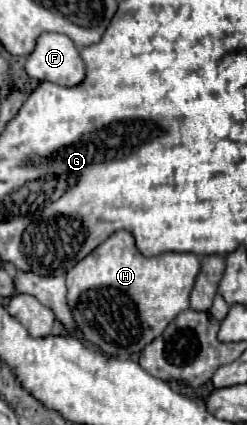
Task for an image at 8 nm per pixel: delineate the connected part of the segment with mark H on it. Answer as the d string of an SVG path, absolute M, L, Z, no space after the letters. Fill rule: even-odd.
M128 231L112 233L66 273L68 303L84 337L112 357L136 357L168 323L188 309L188 297L200 271L194 253L144 257Z

